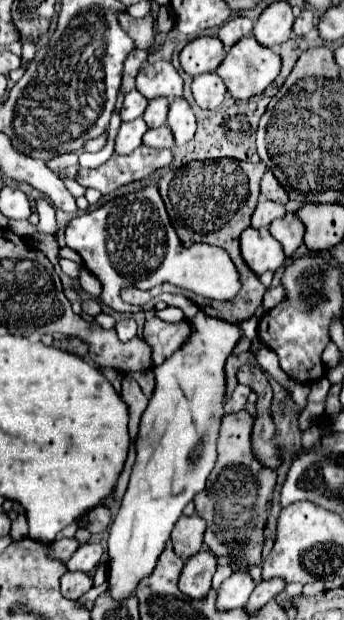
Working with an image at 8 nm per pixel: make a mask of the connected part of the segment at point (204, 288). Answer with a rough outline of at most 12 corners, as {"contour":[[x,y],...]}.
{"contour":[[156,183],[64,235],[120,313],[126,285],[234,299],[222,247],[180,243]]}

